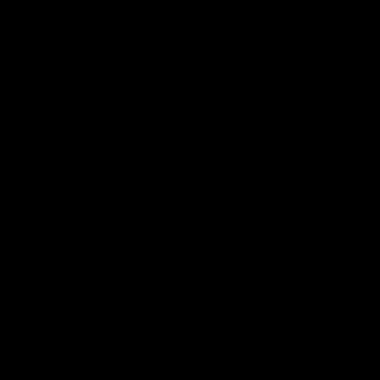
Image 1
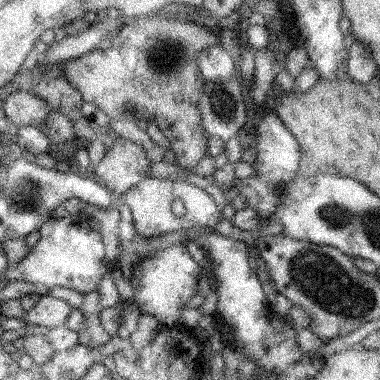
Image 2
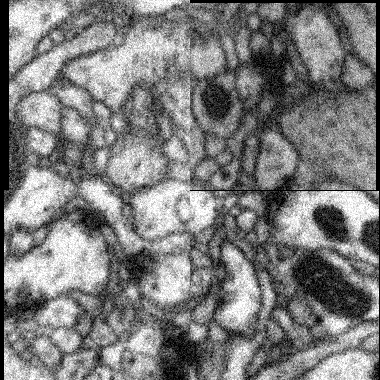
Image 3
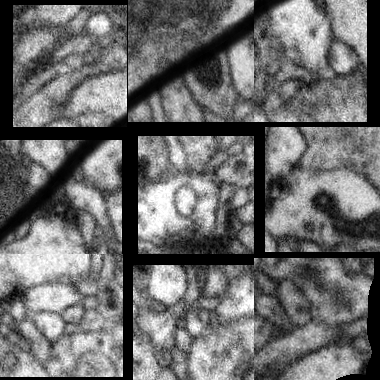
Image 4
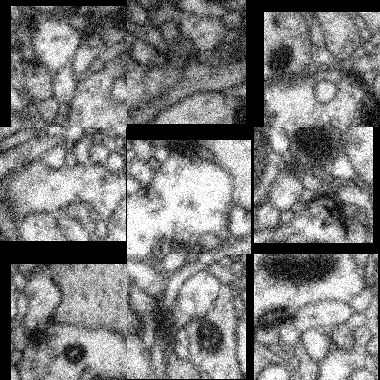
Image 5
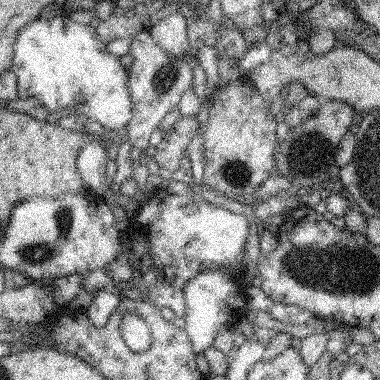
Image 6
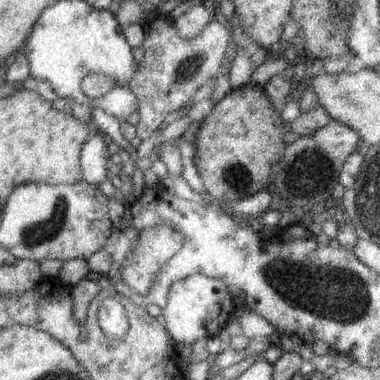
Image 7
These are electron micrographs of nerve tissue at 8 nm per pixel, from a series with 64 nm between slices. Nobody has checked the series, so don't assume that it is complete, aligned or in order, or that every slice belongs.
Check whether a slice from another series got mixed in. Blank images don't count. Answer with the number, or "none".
none

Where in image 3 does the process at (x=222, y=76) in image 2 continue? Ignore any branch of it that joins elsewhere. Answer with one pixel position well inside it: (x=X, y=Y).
(x=205, y=59)

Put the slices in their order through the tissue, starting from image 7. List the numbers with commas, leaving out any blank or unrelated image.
7, 6, 5, 4, 3, 2

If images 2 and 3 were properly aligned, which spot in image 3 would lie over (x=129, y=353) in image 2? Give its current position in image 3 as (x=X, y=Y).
(x=133, y=353)

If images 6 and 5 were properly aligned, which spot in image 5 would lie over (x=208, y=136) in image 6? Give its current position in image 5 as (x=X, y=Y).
(x=308, y=20)

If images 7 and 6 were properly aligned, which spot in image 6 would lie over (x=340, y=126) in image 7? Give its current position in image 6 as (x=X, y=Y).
(x=329, y=105)

